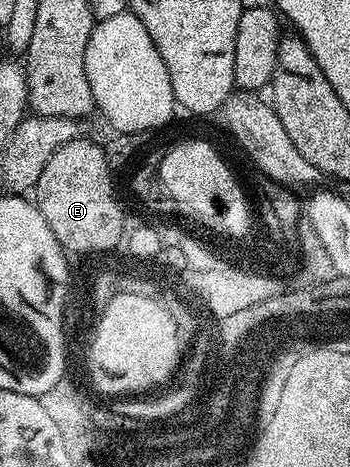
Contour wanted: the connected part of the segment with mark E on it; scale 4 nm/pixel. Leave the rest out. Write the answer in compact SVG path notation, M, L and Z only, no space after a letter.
M82 136L68 141L55 152L33 189L37 210L55 232L56 240L68 253L103 252L122 243L125 218L113 186L113 171L107 164L104 147Z

